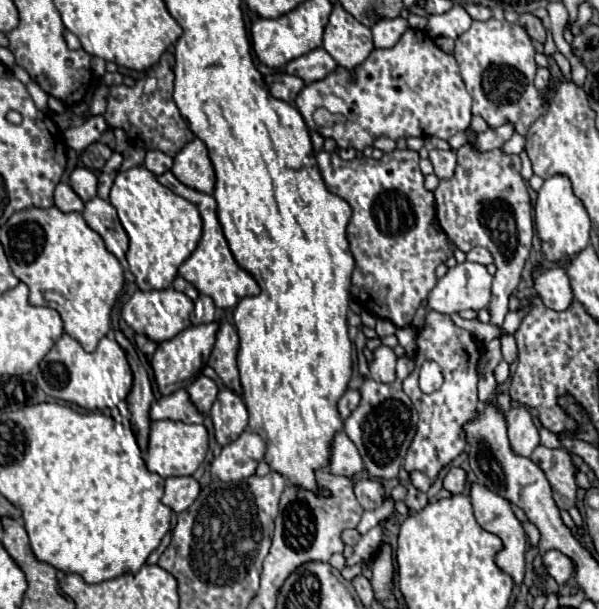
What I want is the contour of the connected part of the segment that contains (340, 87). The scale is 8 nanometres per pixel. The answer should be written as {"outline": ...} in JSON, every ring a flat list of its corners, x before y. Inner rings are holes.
{"outline":[[411,27,391,49,373,49,353,71,337,67,325,79,305,85,293,105,311,131,325,139,335,139,337,147,353,147,355,151,371,147,381,135,387,135,393,141,429,135,449,139,455,133,465,131,471,123,471,95,465,91,457,61,453,55,441,51,425,31],[319,107,325,107,331,113,343,113,347,123,317,127,313,113]]}

